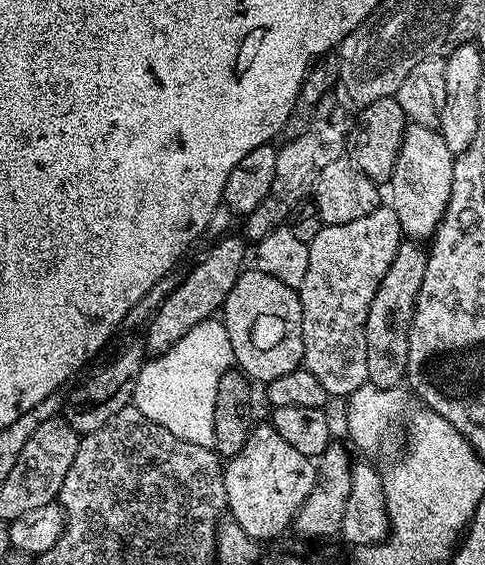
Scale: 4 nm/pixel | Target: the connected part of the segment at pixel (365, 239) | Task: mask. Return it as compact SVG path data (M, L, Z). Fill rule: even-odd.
M380 204L373 212L369 212L369 216L361 216L361 220L349 220L349 224L322 225L320 231L317 232L317 236L314 236L309 245L309 268L305 271L305 280L301 280L301 284L297 287L299 299L301 300L301 312L303 313L302 365L309 372L313 372L313 376L317 376L321 388L325 388L325 392L332 399L340 398L340 400L346 400L351 397L353 392L357 392L357 388L368 385L369 360L367 359L367 349L365 348L365 320L369 316L369 306L373 304L373 296L377 292L385 272L389 272L389 264L393 264L393 256L397 256L399 244L404 241L404 238L403 229L397 220L397 212L393 212L390 205Z

